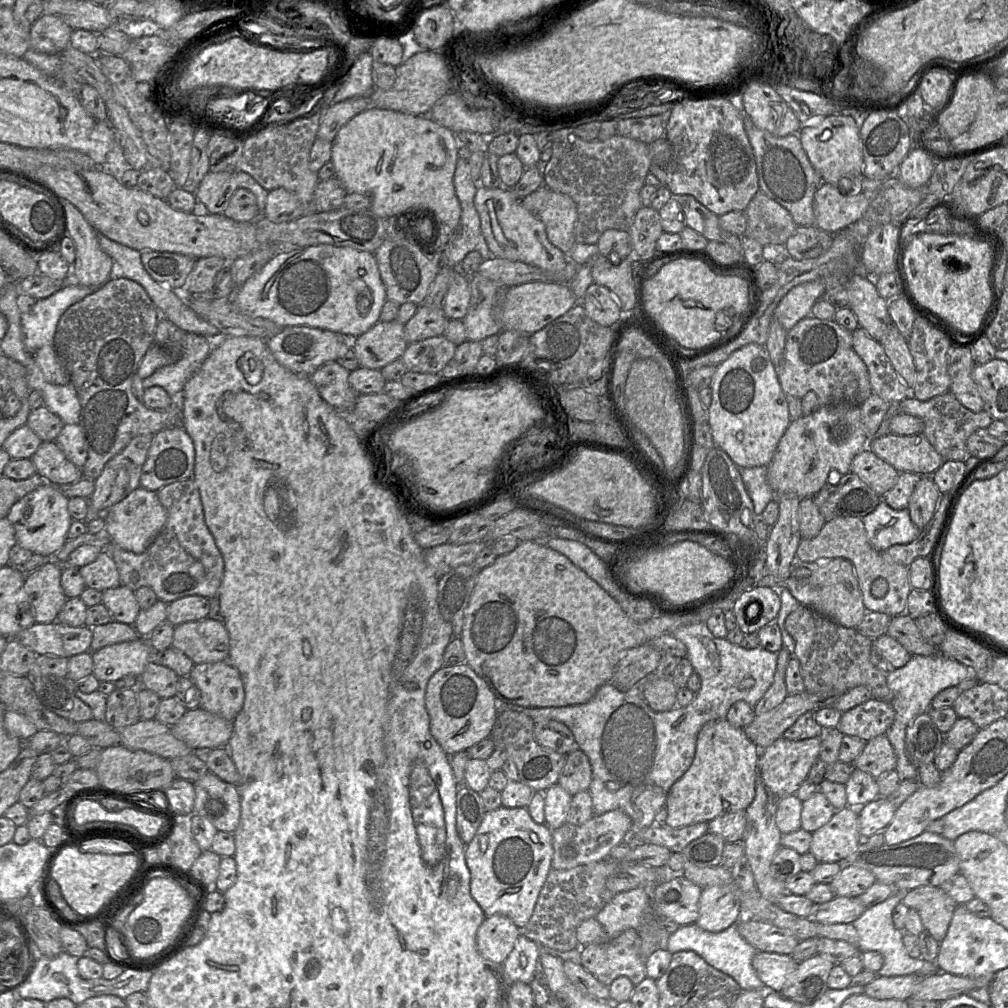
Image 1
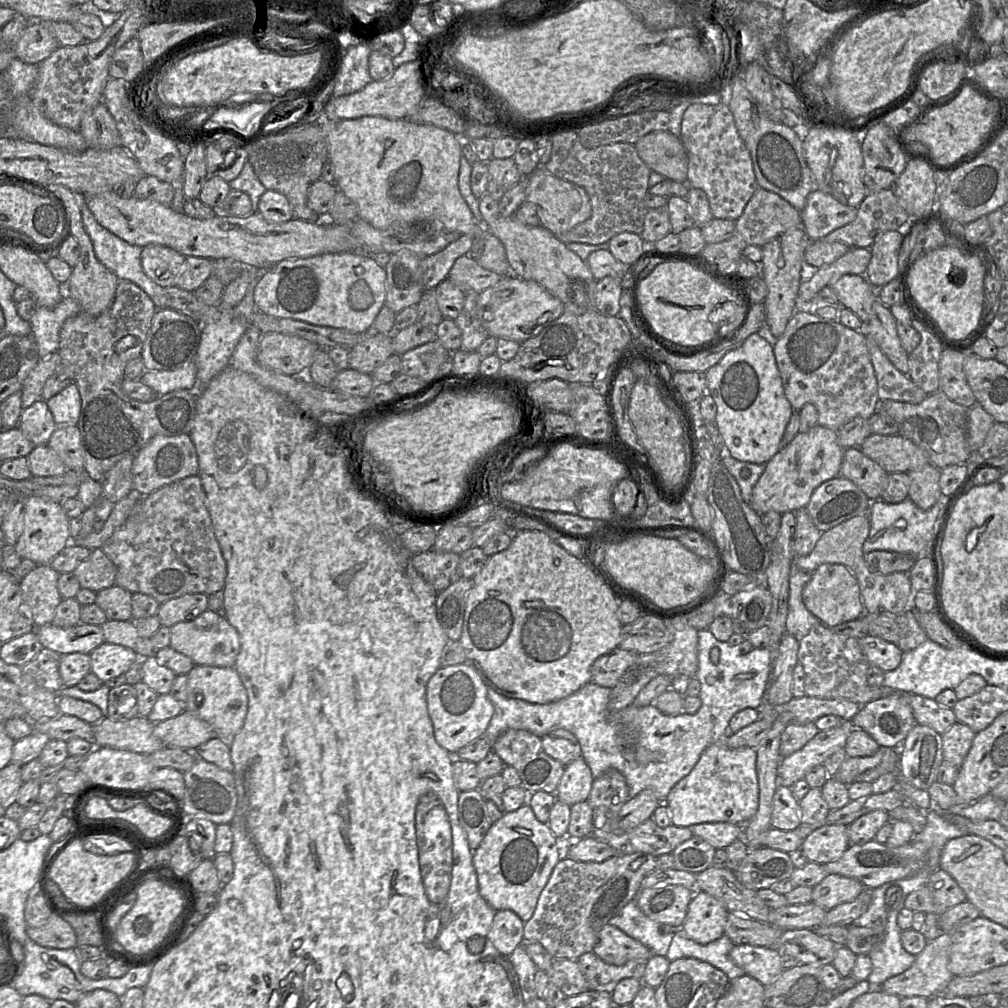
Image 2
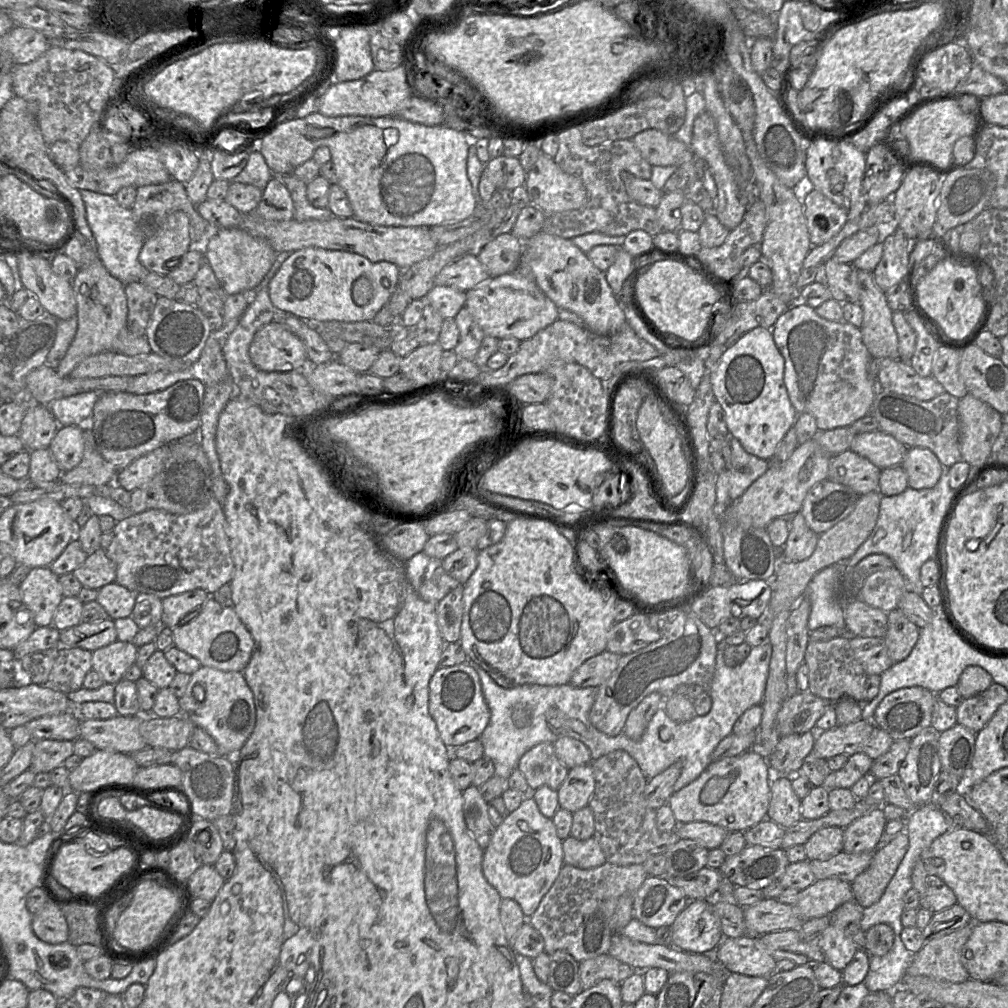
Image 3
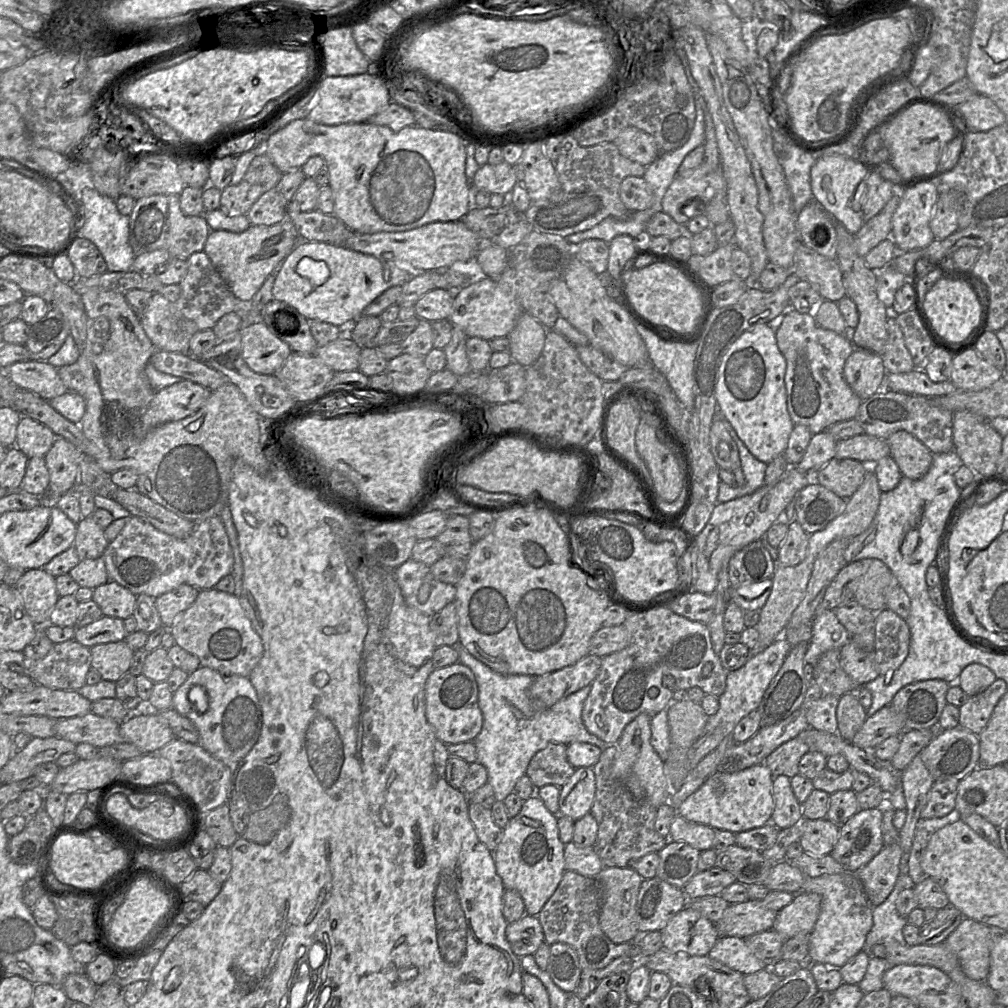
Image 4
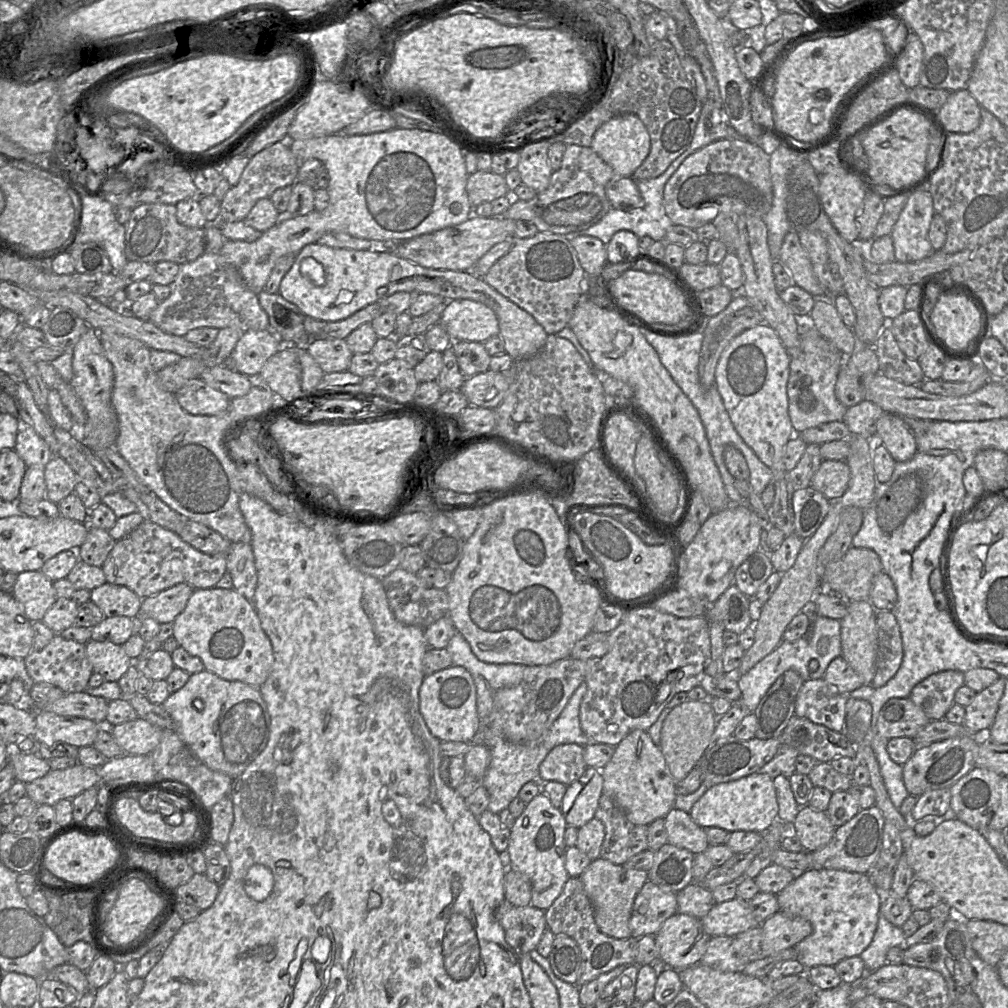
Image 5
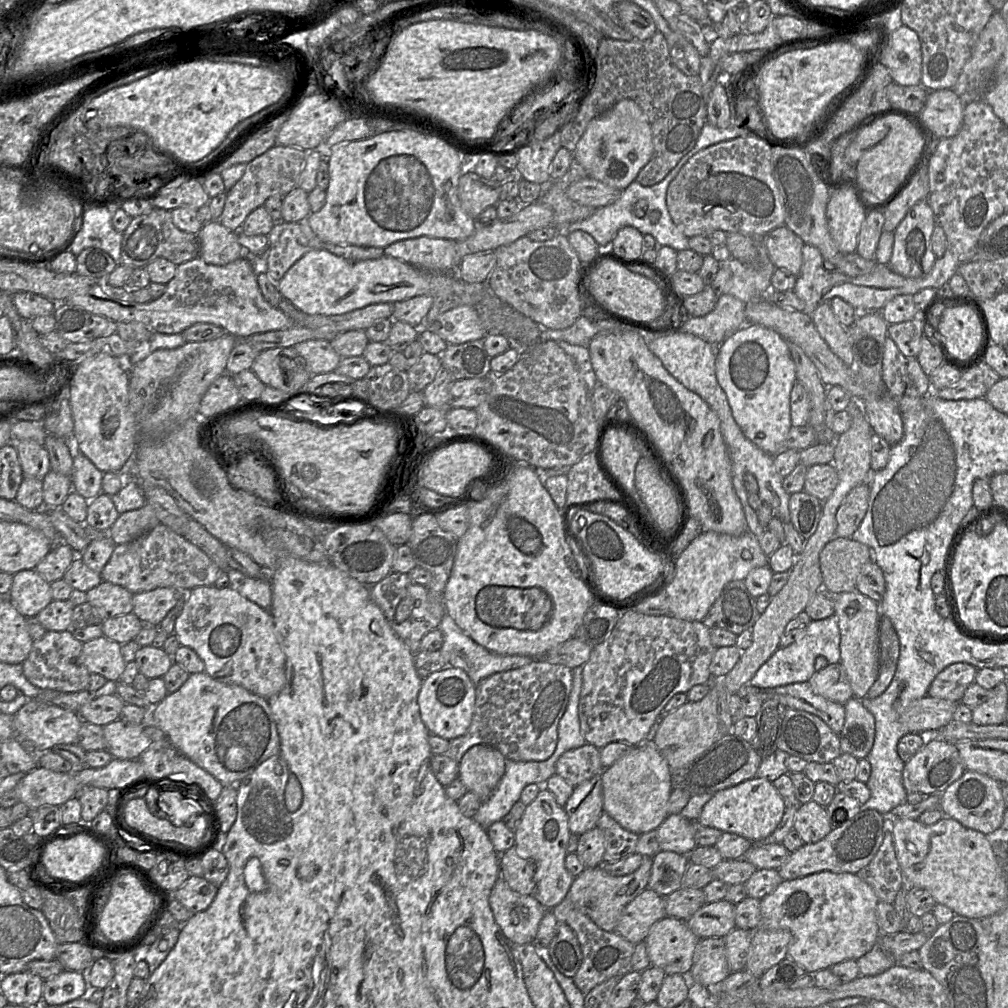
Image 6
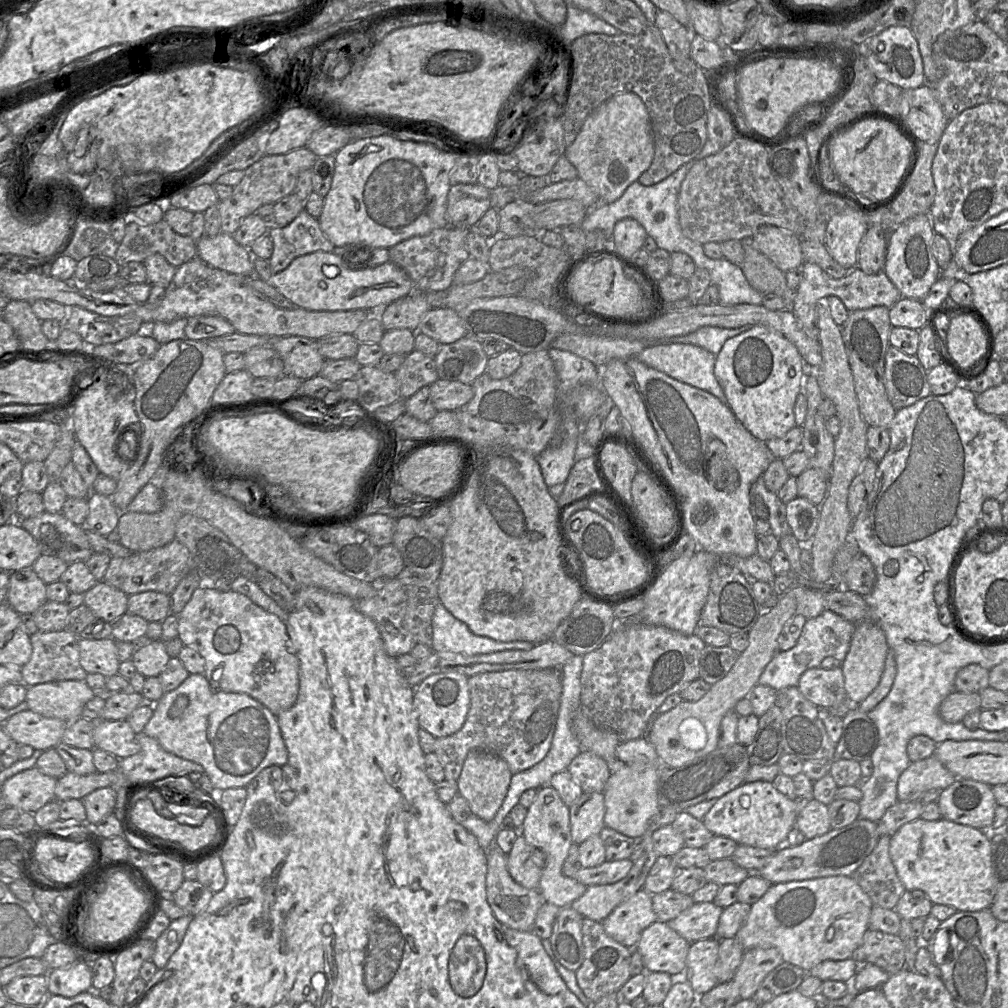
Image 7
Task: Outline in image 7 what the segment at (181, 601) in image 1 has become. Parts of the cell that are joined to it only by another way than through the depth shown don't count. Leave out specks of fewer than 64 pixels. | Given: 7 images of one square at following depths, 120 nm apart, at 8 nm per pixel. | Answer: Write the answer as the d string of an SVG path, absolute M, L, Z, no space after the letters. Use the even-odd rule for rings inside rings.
M158 591L129 595L127 612L148 622L162 622L171 613L171 597Z

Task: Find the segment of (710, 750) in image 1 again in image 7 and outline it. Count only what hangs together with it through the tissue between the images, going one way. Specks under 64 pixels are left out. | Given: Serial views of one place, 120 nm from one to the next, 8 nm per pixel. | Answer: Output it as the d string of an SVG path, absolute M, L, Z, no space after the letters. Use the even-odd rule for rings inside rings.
M755 781L744 782L718 798L702 822L713 835L731 838L738 845L777 850L795 827L796 817L794 800L779 792L770 782Z

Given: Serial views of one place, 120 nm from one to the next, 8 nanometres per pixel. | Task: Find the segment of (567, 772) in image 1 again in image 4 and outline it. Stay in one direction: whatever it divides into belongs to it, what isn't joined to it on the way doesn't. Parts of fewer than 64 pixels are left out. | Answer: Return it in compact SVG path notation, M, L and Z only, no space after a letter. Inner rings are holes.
M592 767L575 769L573 775L560 788L559 814L574 822L590 813L596 792Z

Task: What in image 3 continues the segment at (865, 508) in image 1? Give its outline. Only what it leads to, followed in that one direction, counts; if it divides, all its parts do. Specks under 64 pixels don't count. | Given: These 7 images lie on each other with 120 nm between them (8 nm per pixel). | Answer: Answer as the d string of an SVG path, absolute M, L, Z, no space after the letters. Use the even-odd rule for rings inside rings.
M825 479L808 491L800 512L807 525L820 535L846 518L859 497L851 488Z

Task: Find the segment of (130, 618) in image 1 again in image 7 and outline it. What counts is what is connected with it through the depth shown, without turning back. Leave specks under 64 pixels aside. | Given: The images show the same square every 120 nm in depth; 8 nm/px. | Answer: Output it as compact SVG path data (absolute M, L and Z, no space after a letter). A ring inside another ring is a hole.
M103 580L98 581L83 595L84 604L97 618L107 622L112 623L127 612L129 595Z

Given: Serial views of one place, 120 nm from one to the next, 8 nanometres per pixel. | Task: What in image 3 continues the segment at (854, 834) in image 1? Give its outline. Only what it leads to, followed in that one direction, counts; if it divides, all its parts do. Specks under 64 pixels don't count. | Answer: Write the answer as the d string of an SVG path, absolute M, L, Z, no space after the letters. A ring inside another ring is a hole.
M836 826L821 828L804 844L808 861L828 860L843 851L844 829Z

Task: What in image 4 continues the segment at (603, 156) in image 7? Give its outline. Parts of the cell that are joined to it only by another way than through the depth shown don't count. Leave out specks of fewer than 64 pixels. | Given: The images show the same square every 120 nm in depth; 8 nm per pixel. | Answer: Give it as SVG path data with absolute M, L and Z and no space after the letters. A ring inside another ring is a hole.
M638 128L624 129L613 142L624 157L644 167L658 157L658 149L653 136Z

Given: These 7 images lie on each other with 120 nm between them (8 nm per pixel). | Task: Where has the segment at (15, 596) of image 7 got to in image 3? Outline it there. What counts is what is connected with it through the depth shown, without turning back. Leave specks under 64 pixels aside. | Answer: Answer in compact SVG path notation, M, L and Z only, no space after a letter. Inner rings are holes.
M49 566L31 568L25 579L19 584L24 603L31 610L36 627L50 626L53 624L54 614L64 598L59 576Z

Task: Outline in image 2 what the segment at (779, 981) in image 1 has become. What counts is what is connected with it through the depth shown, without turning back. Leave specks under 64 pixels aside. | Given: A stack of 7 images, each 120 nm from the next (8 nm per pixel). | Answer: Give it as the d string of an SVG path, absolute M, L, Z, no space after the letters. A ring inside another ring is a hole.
M739 944L733 946L729 955L746 975L763 986L772 983L783 971L782 956L772 948Z

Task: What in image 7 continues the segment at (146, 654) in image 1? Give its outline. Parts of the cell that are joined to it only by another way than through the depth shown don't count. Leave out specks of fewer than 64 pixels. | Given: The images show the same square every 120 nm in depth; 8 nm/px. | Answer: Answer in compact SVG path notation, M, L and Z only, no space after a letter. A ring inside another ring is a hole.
M112 638L78 639L79 661L88 673L100 673L105 677L118 674L120 660L117 641Z

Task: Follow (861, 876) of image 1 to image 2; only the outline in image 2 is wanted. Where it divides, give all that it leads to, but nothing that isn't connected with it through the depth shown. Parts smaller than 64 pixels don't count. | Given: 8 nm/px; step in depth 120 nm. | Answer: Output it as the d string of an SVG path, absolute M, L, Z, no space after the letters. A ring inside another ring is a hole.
M829 874L812 887L812 903L830 910L841 903L853 901L864 889L864 885L856 879Z

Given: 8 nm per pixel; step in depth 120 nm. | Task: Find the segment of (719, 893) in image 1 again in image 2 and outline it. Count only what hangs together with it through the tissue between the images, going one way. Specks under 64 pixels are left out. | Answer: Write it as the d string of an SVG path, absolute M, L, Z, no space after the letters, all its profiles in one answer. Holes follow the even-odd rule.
M696 891L679 930L691 940L707 944L725 935L728 914L718 899L704 891Z

